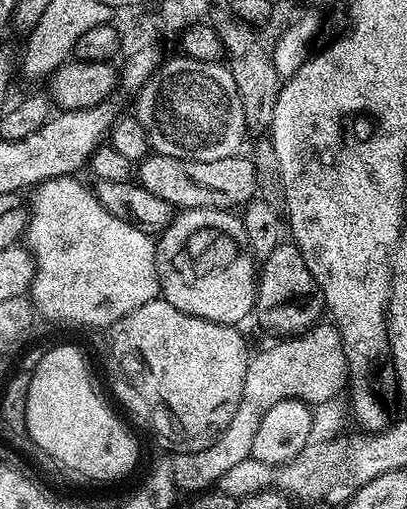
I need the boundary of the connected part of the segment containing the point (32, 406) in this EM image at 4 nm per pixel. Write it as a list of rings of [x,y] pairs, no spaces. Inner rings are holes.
[[[53,346],[34,366],[31,366],[30,388],[25,406],[25,432],[49,458],[61,466],[90,478],[93,482],[113,482],[125,478],[137,466],[137,442],[129,430],[121,430],[121,422],[113,410],[105,406],[97,386],[89,375],[85,354],[77,346]]]

